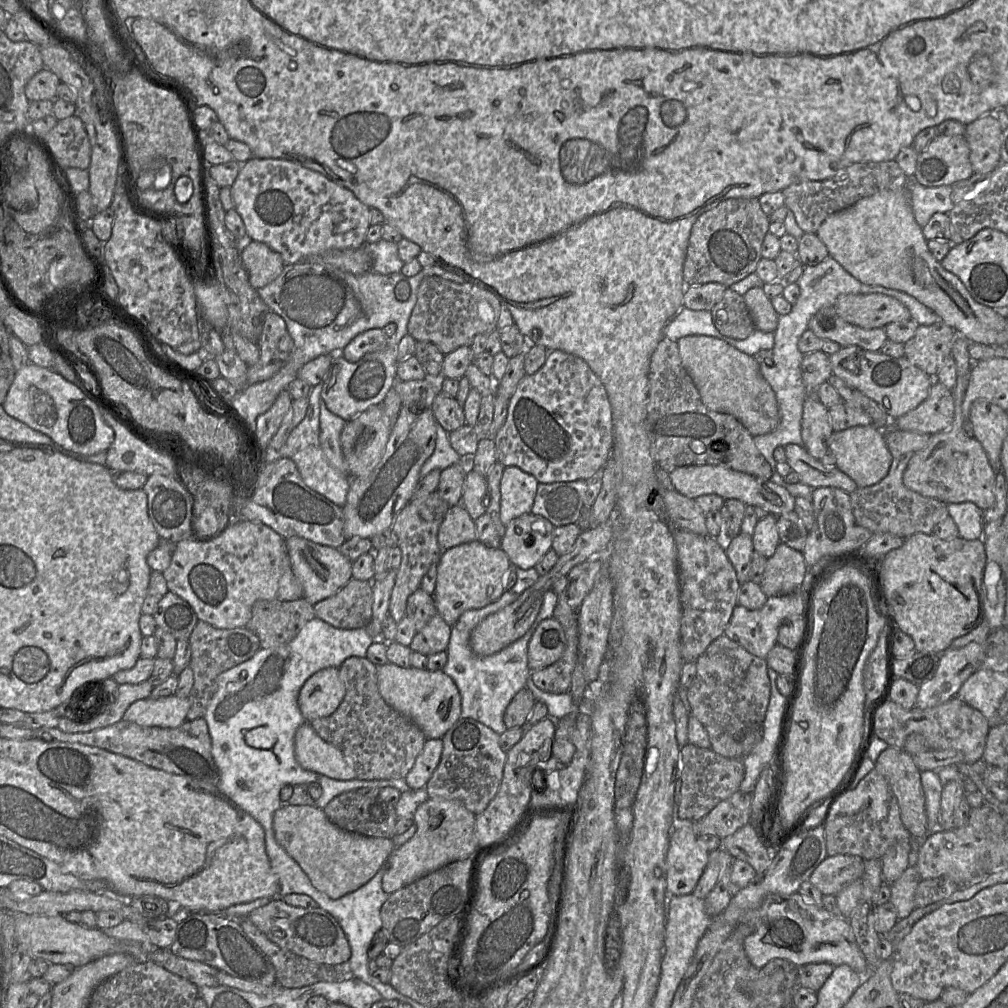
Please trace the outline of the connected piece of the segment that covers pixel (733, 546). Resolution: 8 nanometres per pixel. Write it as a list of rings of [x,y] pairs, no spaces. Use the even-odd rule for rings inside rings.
[[[741,532],[730,540],[723,540],[723,549],[736,571],[739,583],[750,581],[750,564],[754,552],[751,536]]]

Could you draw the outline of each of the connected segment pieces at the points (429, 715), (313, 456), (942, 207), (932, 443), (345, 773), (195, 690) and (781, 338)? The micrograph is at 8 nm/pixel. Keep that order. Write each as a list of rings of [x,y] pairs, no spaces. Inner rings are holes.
[[[389,662],[376,666],[376,670],[378,690],[384,701],[415,723],[426,739],[442,738],[460,718],[460,692],[453,679],[442,670],[399,667]]]
[[[322,382],[311,388],[306,415],[287,437],[281,448],[281,458],[290,458],[295,462],[304,483],[309,488],[323,495],[332,503],[343,507],[350,489],[351,479],[348,474],[336,470],[328,462],[319,443],[321,388]]]
[[[910,180],[912,211],[917,223],[924,227],[937,212],[948,213],[954,206],[951,200],[952,185],[925,187]]]
[[[956,334],[951,356],[957,367],[957,382],[953,388],[954,419],[952,425],[945,431],[932,434],[927,445],[912,456],[904,471],[903,483],[908,489],[922,496],[937,499],[946,504],[971,502],[986,512],[995,503],[994,484],[997,472],[990,464],[981,443],[974,437],[966,436],[962,430],[965,419],[963,402],[973,366],[965,336]]]
[[[304,721],[298,727],[294,737],[294,753],[298,763],[306,770],[336,780],[356,778],[354,769],[347,764],[343,753],[324,741],[310,722]]]
[[[201,620],[195,626],[188,642],[191,647],[189,667],[193,671],[194,682],[188,696],[190,708],[186,719],[194,720],[203,718],[206,708],[217,690],[218,676],[252,658],[261,647],[258,636],[246,627],[220,629]]]
[[[830,256],[817,265],[805,266],[797,283],[800,287],[800,296],[796,303],[793,304],[791,311],[788,314],[780,316],[778,327],[774,332],[775,342],[772,348],[773,358],[765,359],[765,361],[760,363],[761,373],[770,384],[777,397],[781,417],[780,424],[771,433],[754,436],[753,441],[772,468],[772,476],[770,480],[785,488],[794,497],[811,499],[814,488],[802,484],[800,481],[795,484],[785,482],[783,479],[784,477],[775,471],[777,461],[774,458],[774,450],[779,446],[785,447],[788,444],[803,445],[801,436],[802,416],[804,403],[810,390],[808,390],[802,380],[801,362],[804,354],[800,352],[798,343],[801,335],[809,328],[811,318],[822,307],[833,306],[834,302],[842,295],[869,293],[880,293],[896,298],[907,307],[910,312],[911,319],[919,325],[933,324],[939,321],[939,317],[935,312],[926,307],[916,298],[904,292],[879,285],[868,285],[860,282]]]

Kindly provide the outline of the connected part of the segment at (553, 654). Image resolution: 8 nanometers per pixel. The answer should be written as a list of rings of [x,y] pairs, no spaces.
[[[554,618],[544,619],[531,637],[527,660],[531,671],[543,669],[561,658],[565,649],[565,633]]]

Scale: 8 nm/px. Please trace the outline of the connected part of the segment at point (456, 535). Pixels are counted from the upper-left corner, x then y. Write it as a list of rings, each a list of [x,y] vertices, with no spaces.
[[[461,504],[451,506],[447,510],[437,539],[444,550],[477,540],[475,522]]]

